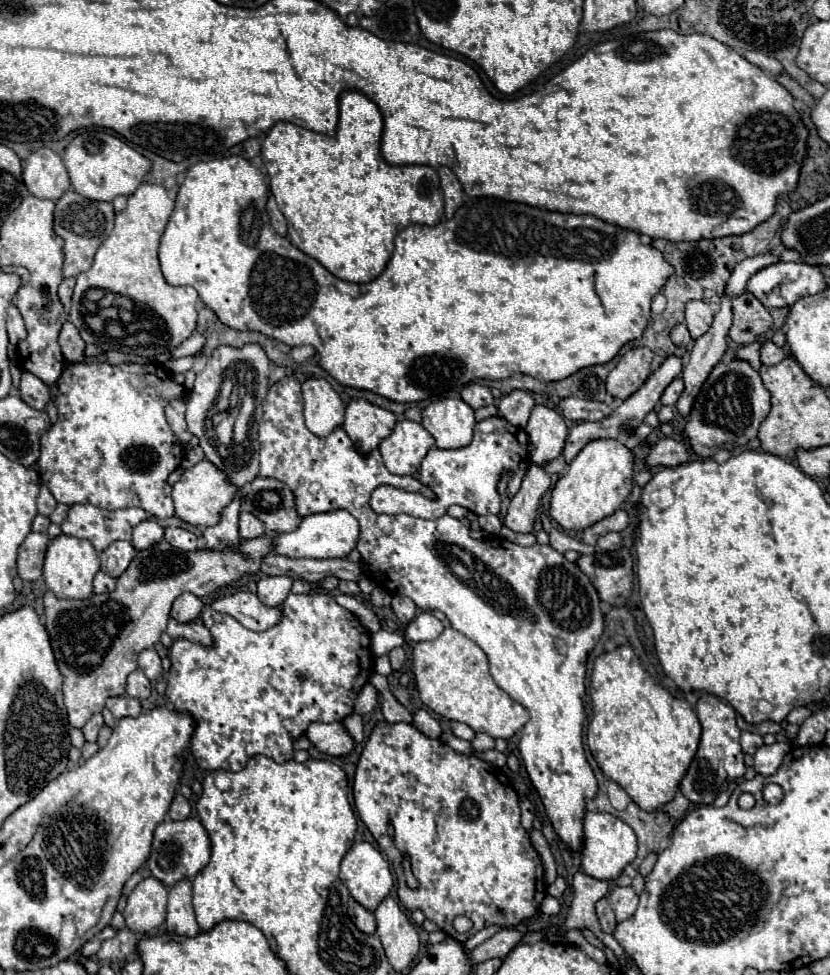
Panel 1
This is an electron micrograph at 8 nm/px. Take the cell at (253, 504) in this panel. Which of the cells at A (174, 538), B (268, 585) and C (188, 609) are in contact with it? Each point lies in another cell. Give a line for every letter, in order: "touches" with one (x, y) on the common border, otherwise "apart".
A: apart
B: apart
C: apart

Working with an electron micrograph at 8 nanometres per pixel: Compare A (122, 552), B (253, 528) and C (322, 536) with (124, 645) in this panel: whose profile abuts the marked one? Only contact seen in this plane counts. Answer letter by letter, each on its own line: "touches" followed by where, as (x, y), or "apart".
A: touches (128, 565)
B: touches (254, 538)
C: touches (270, 542)

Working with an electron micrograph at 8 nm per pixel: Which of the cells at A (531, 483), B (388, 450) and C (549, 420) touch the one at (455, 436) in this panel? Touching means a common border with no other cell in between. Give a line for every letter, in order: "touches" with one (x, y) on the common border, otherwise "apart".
A: apart
B: touches (428, 432)
C: apart

